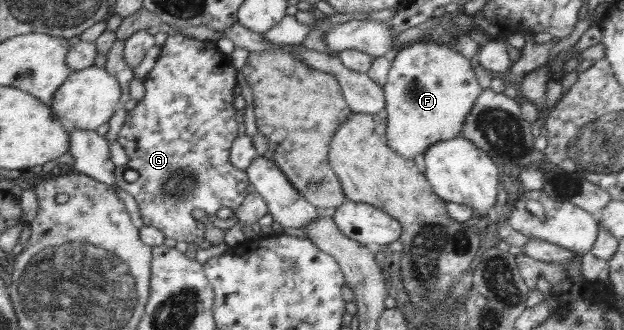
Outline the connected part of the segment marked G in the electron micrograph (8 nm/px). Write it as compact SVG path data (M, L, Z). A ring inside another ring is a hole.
M171 30L168 32L168 37L164 44L162 45L162 49L160 52L160 57L156 61L156 65L154 65L154 69L150 71L145 76L144 85L146 88L145 96L142 100L140 100L137 105L127 113L125 121L120 129L120 132L117 135L117 142L124 147L125 151L128 154L128 163L127 165L122 165L120 167L115 166L115 187L119 187L129 193L135 200L136 204L138 204L138 208L141 218L146 226L155 227L162 231L165 237L168 239L174 239L174 241L185 241L185 242L194 242L199 244L204 241L204 223L196 220L192 216L192 211L194 209L201 209L206 212L209 220L212 221L212 225L219 227L220 229L228 229L237 224L237 216L234 214L231 218L226 220L222 220L217 217L218 210L222 208L231 209L233 213L240 208L242 205L244 198L248 195L246 192L246 187L250 185L249 177L245 170L238 169L235 165L232 165L229 160L231 145L233 141L238 137L238 131L240 129L240 124L236 122L236 114L237 109L234 108L234 98L236 96L234 92L234 87L237 85L237 74L238 72L232 67L233 59L230 56L226 56L218 50L216 47L216 42L209 40L197 40L196 38L191 38L186 36L186 34L181 33L180 31ZM127 169L134 169L134 171L138 171L139 177L134 182L126 182L124 180L124 172Z

